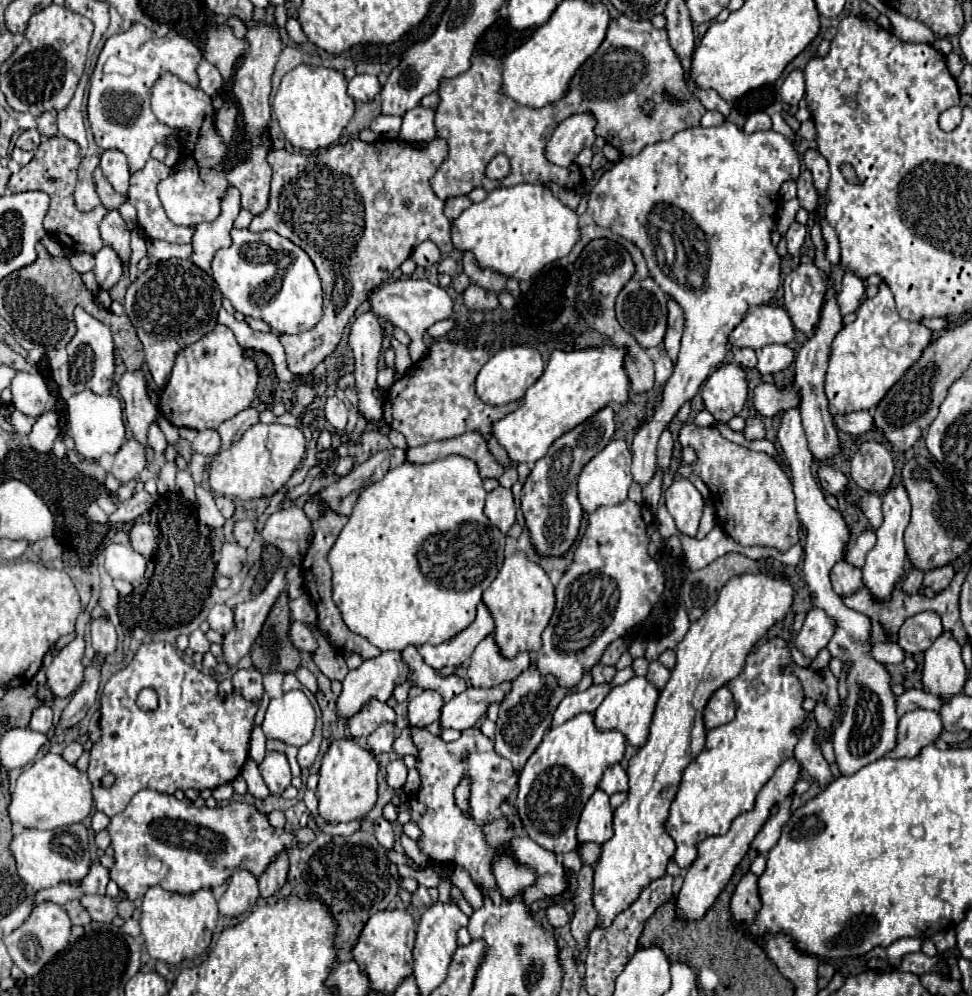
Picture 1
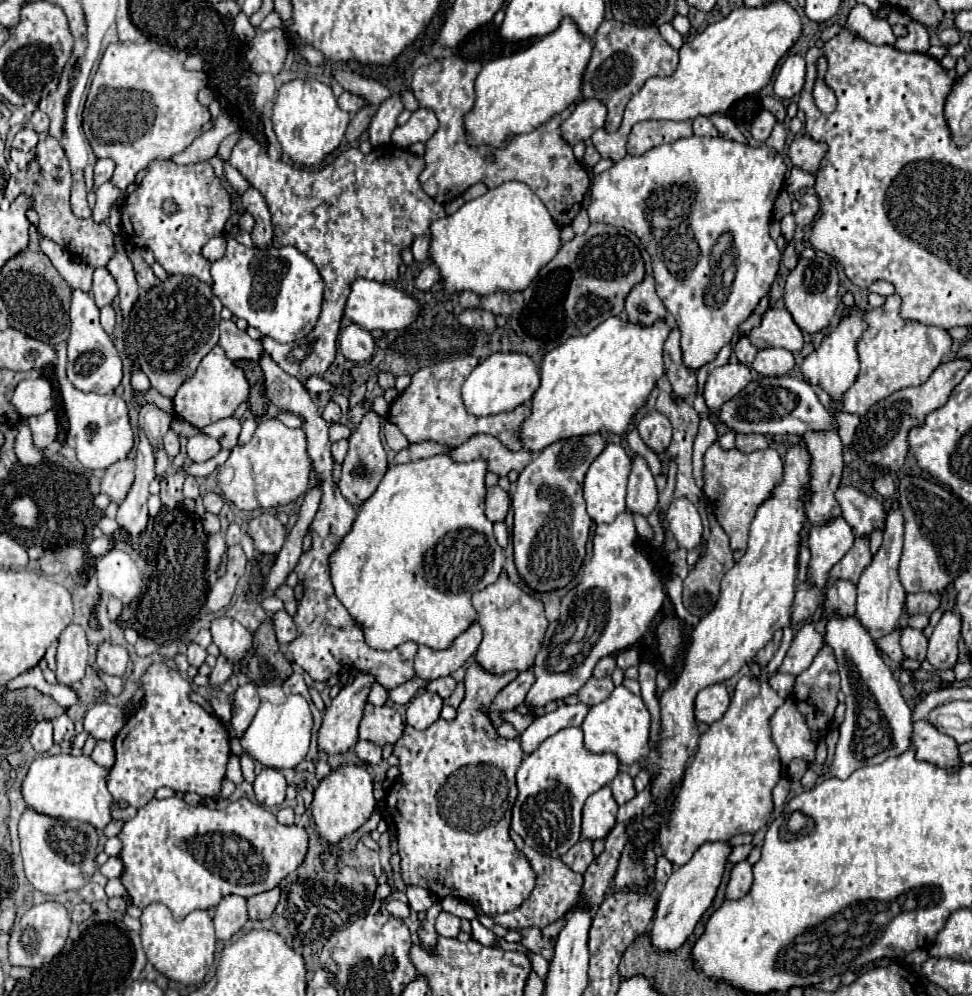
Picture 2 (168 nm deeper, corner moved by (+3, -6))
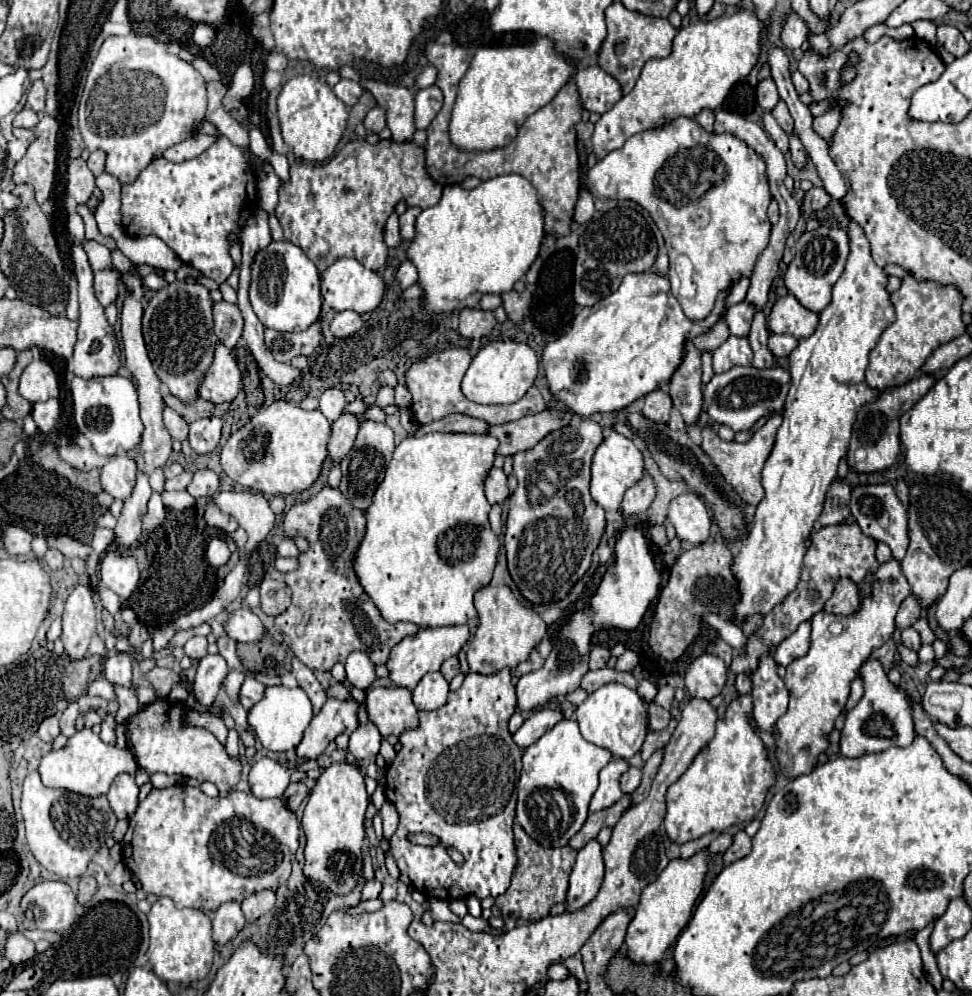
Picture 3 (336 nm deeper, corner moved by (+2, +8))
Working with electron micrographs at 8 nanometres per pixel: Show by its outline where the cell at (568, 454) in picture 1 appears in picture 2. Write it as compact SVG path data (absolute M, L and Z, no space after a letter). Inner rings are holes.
M601 434L559 440L541 450L519 474L517 490L511 498L515 512L513 556L515 566L527 588L551 592L565 588L579 572L585 560L585 546L593 520L585 510L583 478L591 462L603 452Z

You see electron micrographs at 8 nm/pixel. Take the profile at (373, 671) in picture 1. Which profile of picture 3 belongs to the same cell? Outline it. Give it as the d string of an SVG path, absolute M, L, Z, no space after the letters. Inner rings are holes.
M326 700L320 714L316 714L304 732L302 742L296 748L298 758L318 758L328 742L338 734L352 734L358 728L358 708L360 702L350 700Z

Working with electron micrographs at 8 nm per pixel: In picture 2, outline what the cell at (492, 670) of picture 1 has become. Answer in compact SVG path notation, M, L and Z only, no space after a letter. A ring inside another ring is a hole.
M473 662L465 674L465 698L457 708L457 716L453 720L439 718L427 730L407 726L401 740L395 742L393 754L399 758L401 776L393 780L385 796L385 810L391 814L397 828L401 876L405 884L421 886L437 896L437 900L447 896L469 900L479 914L487 916L497 916L517 908L517 904L521 904L521 900L525 900L533 890L533 870L523 852L519 852L509 838L511 808L517 798L515 772L523 760L521 744L519 738L499 738L489 720L489 706L497 692L515 678L517 672L495 676ZM475 764L493 764L495 768L469 768Z

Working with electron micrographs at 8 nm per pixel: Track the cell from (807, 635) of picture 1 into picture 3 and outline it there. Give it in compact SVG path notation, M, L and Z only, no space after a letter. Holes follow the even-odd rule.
M802 622L794 634L782 640L774 650L774 660L780 666L788 666L790 662L802 658L810 648L810 622Z

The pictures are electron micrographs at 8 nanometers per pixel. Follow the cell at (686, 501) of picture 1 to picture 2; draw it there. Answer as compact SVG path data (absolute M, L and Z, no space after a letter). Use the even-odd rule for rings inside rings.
M685 498L673 500L667 510L667 522L677 544L687 552L695 550L701 544L701 534L703 534L701 516L689 500Z

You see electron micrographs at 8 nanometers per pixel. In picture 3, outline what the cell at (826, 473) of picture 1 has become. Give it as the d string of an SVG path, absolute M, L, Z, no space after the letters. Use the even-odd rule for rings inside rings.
M870 484L870 486L852 488L850 510L852 510L852 516L856 518L860 530L866 536L886 542L892 550L892 556L898 562L904 558L906 548L908 548L908 514L890 484ZM882 518L886 518L886 522L888 522L886 526L882 526Z

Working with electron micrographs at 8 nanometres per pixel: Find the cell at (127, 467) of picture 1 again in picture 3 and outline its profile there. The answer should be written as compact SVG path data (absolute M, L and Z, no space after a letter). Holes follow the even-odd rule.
M114 456L100 470L102 488L112 496L126 500L136 480L136 462L130 456Z

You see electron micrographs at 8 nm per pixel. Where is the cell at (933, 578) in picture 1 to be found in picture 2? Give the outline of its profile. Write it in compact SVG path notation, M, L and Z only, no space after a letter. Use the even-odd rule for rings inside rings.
M917 592L917 594L907 594L907 614L931 614L937 610L941 596L939 594L929 594L929 592Z

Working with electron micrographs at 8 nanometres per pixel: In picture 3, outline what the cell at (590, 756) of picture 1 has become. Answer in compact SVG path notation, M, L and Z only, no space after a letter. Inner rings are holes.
M574 716L558 722L538 742L524 750L516 806L518 824L542 846L566 846L584 826L590 798L598 788L598 772L610 760L610 750L598 748L580 736Z

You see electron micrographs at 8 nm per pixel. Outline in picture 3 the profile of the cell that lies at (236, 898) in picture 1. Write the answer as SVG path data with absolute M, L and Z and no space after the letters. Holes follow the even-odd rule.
M224 902L216 912L214 912L214 920L212 920L212 936L216 944L226 944L228 940L232 940L242 928L244 928L246 920L240 908L240 902Z

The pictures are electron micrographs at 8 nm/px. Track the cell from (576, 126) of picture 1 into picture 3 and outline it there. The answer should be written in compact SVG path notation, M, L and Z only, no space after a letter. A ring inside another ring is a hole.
M600 66L578 68L576 86L580 94L580 104L588 112L604 114L622 98L620 84Z

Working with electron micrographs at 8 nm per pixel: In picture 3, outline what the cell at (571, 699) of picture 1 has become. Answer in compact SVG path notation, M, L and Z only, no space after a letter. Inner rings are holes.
M538 708L532 710L530 716L524 720L524 724L518 728L518 732L514 734L514 742L520 748L528 748L530 744L534 744L542 734L546 734L548 730L554 728L556 722L560 722L564 718L564 714L560 710L552 710L552 708Z

